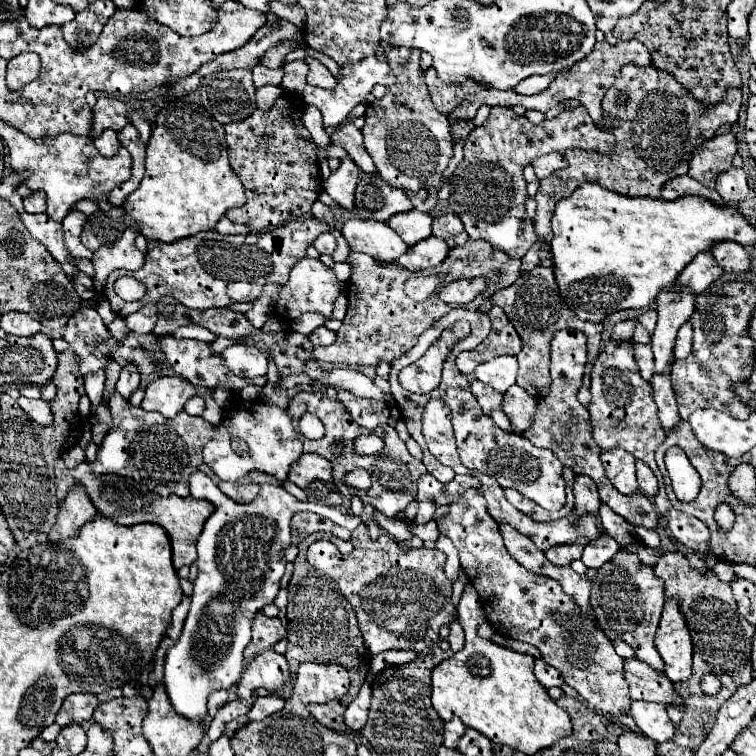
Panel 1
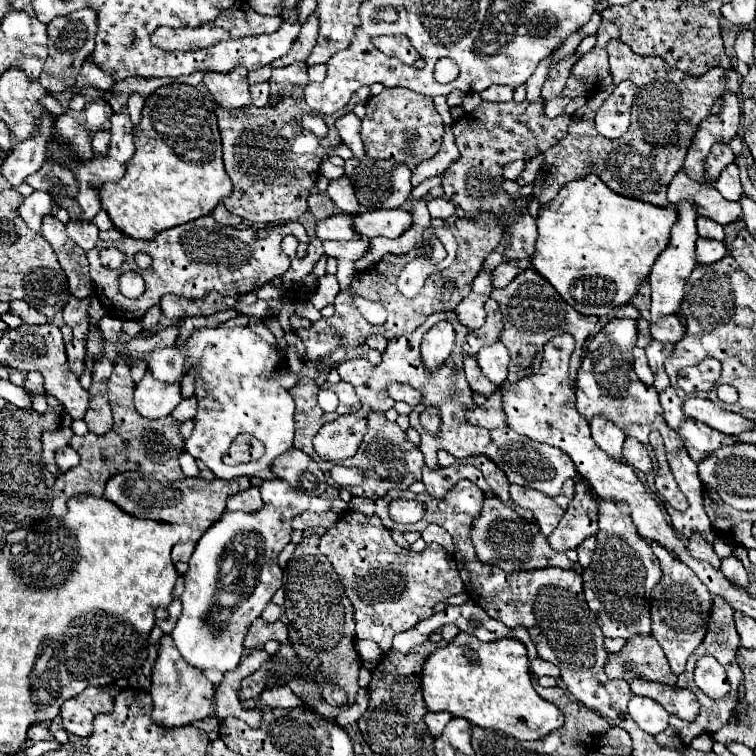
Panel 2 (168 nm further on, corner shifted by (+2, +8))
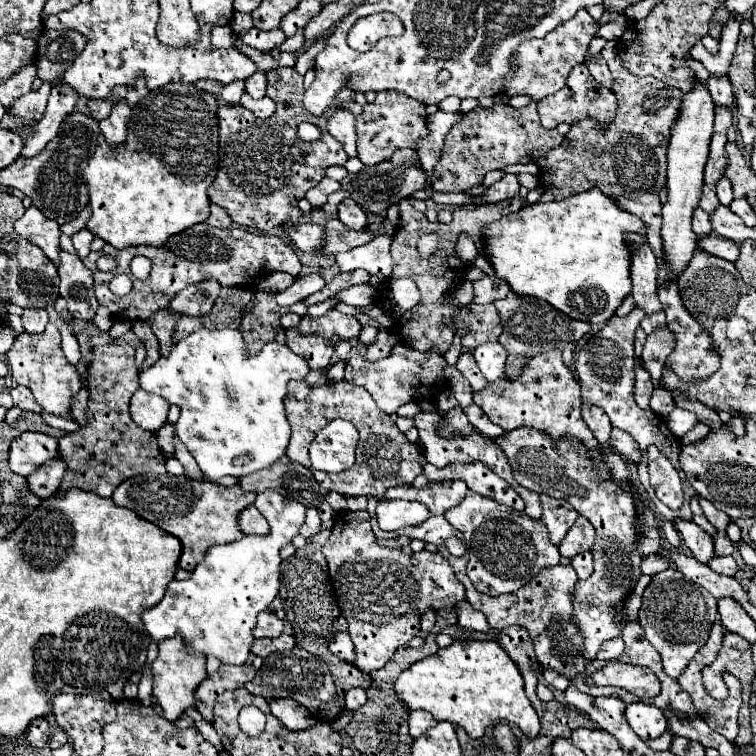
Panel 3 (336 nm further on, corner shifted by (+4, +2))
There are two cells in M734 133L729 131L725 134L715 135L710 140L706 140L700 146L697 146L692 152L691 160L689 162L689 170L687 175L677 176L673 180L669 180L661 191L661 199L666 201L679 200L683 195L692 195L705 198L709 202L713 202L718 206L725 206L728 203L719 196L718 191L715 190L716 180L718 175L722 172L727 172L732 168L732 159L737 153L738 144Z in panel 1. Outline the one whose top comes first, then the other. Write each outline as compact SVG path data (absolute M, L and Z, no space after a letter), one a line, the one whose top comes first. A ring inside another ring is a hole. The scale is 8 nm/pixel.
M731 131L706 140L692 152L687 175L705 188L715 189L718 175L733 167L732 159L737 153L738 143Z
M683 175L669 180L661 191L661 199L666 201L679 200L683 195L692 195L705 198L718 206L725 206L728 203L719 196L718 191L711 188L705 188L698 180L691 176Z

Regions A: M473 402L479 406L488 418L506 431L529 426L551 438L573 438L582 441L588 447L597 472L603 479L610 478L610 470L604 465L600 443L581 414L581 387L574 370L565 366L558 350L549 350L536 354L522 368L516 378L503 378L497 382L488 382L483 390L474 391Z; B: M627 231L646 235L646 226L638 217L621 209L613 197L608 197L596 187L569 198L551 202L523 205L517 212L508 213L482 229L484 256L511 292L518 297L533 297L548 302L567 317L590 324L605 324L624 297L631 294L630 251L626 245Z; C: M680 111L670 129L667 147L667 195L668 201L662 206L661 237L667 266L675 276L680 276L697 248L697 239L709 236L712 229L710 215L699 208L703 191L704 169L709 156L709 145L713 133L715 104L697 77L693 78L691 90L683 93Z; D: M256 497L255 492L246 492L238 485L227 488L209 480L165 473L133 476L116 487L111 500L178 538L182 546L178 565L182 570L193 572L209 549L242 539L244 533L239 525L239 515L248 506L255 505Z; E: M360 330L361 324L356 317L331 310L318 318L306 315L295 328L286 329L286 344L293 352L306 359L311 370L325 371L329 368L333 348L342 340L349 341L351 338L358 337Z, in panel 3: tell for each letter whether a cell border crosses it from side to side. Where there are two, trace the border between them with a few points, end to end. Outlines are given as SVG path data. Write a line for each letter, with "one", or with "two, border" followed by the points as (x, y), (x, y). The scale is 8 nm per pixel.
A: one
B: one
C: two, border (698, 207), (691, 213), (691, 229), (698, 237)
D: one
E: one

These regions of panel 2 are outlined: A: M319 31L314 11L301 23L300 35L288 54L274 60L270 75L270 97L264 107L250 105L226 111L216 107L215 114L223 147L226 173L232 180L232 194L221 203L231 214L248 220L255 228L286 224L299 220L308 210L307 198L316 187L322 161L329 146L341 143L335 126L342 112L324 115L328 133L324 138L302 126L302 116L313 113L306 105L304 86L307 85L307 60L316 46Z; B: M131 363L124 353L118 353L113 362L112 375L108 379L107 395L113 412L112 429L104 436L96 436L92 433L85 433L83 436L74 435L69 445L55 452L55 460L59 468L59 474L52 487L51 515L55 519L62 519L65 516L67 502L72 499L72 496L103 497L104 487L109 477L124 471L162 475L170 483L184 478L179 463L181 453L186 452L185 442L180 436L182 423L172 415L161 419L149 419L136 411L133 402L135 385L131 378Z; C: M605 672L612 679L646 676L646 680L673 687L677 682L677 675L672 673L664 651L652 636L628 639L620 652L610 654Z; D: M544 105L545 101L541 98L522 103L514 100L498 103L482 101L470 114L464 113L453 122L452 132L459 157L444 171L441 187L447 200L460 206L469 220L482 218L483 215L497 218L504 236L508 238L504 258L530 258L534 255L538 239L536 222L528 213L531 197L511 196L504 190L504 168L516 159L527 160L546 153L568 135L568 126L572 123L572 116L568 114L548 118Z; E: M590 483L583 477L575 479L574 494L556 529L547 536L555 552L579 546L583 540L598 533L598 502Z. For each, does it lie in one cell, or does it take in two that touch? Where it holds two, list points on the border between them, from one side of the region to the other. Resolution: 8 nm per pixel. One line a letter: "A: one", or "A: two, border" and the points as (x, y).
A: two, border (306, 63), (295, 62), (273, 68)
B: two, border (69, 445), (79, 455), (79, 461), (71, 468), (59, 474)
C: one
D: one
E: one

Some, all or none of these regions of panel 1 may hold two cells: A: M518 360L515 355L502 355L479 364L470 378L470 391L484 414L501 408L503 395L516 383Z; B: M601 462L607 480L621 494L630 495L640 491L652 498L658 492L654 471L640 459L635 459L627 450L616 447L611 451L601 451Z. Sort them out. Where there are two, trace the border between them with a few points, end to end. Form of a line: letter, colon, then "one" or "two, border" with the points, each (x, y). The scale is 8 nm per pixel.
A: two, border (472, 378), (490, 385), (503, 394)
B: two, border (635, 459), (634, 470), (639, 490)

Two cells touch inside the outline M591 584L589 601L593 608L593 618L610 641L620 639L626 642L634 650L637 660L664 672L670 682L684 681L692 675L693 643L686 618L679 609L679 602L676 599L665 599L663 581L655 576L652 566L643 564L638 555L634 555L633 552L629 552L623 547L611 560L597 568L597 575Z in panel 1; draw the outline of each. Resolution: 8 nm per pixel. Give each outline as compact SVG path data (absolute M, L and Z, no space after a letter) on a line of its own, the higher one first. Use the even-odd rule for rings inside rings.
M621 548L611 560L597 568L597 575L591 581L590 604L593 618L610 641L620 639L635 653L635 658L660 672L664 662L655 645L656 629L660 623L665 587L655 576L654 568L643 564L638 555Z
M665 599L655 645L664 662L664 675L670 682L687 680L692 675L693 643L686 618L676 599Z

